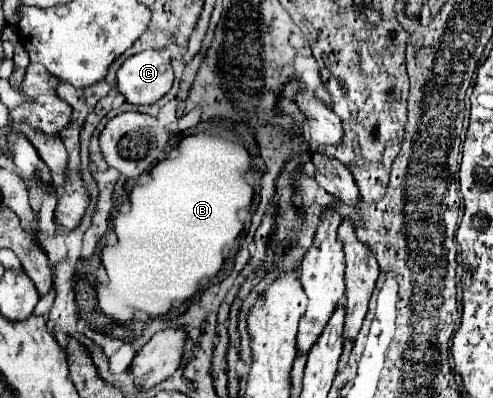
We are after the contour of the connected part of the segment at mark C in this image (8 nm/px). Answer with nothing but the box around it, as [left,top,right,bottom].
[117,49,173,105]

